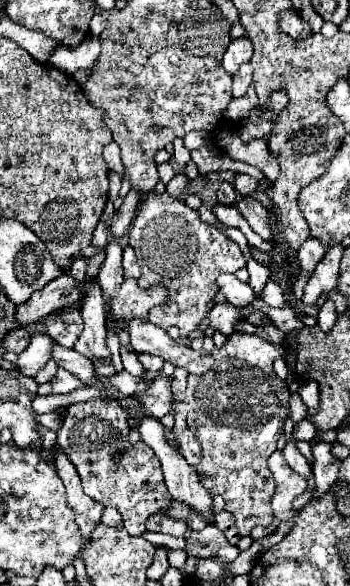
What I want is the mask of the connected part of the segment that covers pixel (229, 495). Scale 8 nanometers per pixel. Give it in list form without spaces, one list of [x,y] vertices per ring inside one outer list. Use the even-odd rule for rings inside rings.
[[[130,322],[128,324],[130,330],[130,342],[132,348],[142,354],[156,354],[165,361],[170,361],[174,366],[182,366],[188,370],[188,390],[186,390],[186,406],[188,406],[188,426],[190,430],[196,434],[200,446],[202,446],[202,460],[196,466],[196,472],[204,484],[204,488],[208,488],[208,492],[212,496],[220,494],[226,500],[226,510],[234,514],[236,518],[236,526],[238,526],[238,534],[246,536],[250,534],[250,530],[254,526],[264,526],[268,528],[274,520],[272,516],[271,500],[274,496],[274,478],[272,472],[266,464],[268,456],[276,450],[276,440],[284,430],[284,422],[288,418],[288,410],[290,410],[290,392],[286,382],[282,382],[274,368],[272,362],[278,356],[284,356],[284,348],[270,344],[268,340],[256,336],[256,334],[244,334],[244,332],[236,332],[232,336],[228,336],[226,344],[220,350],[212,350],[212,352],[204,352],[204,350],[192,350],[186,344],[178,344],[174,342],[166,330],[158,328],[152,322]],[[210,366],[218,366],[218,370],[210,368]]]

